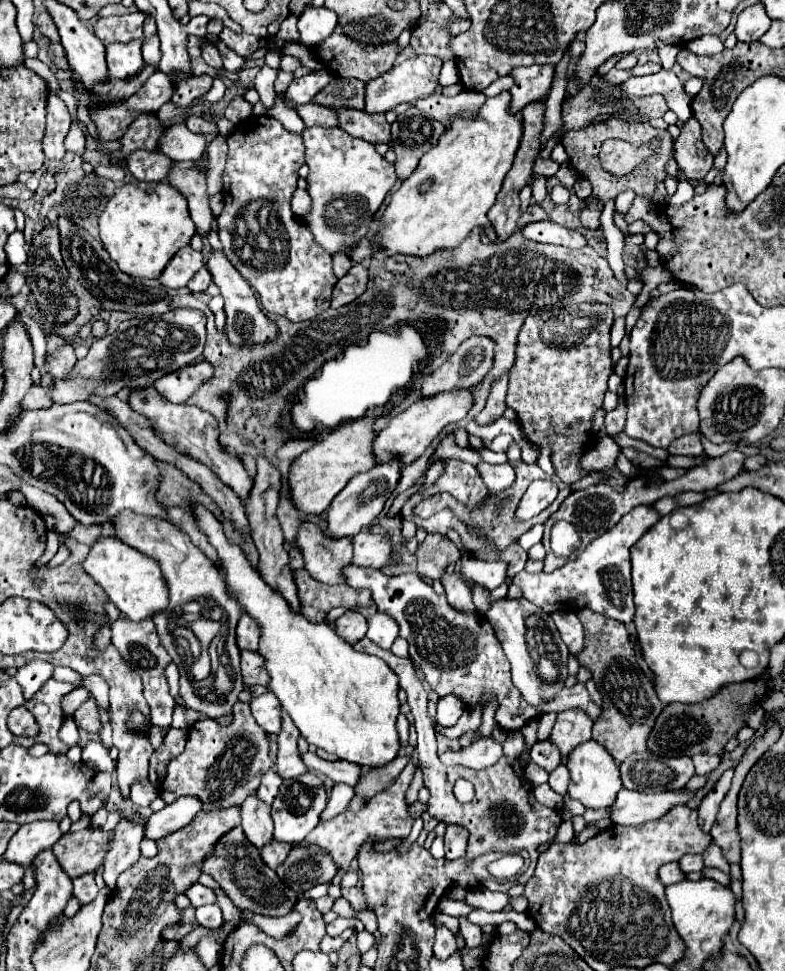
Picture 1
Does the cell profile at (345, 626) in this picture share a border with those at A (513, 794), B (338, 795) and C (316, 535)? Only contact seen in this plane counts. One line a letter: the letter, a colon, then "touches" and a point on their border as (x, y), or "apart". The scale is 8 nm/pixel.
A: touches (358, 639)
B: apart
C: apart

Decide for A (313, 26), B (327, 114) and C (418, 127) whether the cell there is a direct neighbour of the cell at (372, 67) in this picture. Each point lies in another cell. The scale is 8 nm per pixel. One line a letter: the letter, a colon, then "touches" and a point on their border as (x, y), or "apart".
A: touches (325, 39)
B: apart
C: apart

